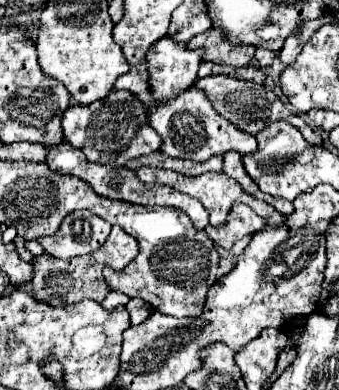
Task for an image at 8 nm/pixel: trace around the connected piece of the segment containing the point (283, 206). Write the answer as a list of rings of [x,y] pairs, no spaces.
[[[258,191],[254,197],[256,197],[256,199],[262,199],[262,201],[266,201],[266,203],[270,203],[270,205],[272,205],[278,213],[282,213],[282,215],[290,215],[290,213],[294,211],[294,207],[292,207],[290,201],[284,201],[284,199],[278,199],[278,197],[266,195],[266,193],[262,193],[262,191]]]

